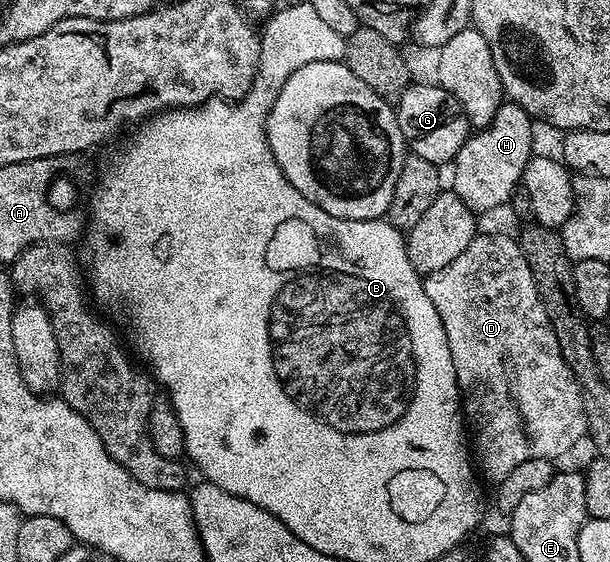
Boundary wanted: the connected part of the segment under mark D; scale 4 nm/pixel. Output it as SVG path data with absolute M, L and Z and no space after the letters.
M476 234L461 257L449 261L445 269L423 279L423 288L429 301L433 301L433 309L437 309L441 317L441 325L449 341L449 353L453 353L453 369L463 394L461 402L473 436L473 451L478 466L481 471L483 466L492 484L498 485L502 479L509 477L521 461L563 455L574 443L585 439L587 414L583 408L579 380L571 372L563 350L559 348L527 256L514 238Z

